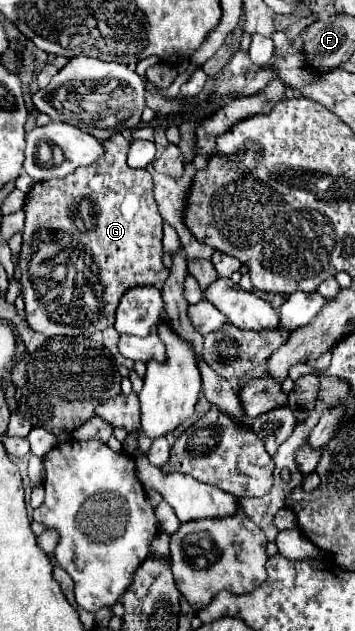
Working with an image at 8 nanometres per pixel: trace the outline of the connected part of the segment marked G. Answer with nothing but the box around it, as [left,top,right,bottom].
[19,133,169,331]

